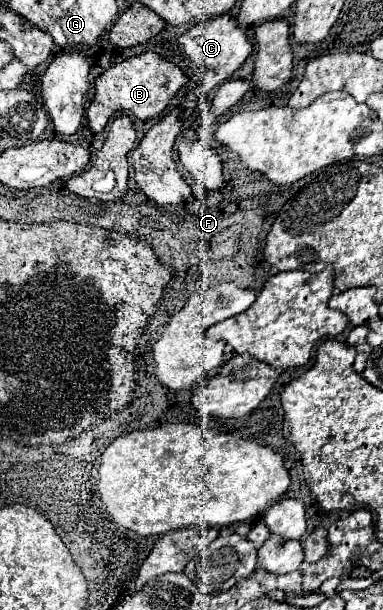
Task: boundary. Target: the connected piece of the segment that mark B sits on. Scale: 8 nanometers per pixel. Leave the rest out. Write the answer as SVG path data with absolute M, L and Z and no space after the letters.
M142 53L130 59L124 59L122 63L106 69L102 75L96 77L94 87L94 99L88 107L88 127L92 133L104 131L106 123L116 115L134 115L142 121L152 119L160 115L170 99L176 95L176 91L188 81L188 77L176 67L174 63L162 59L158 53Z

